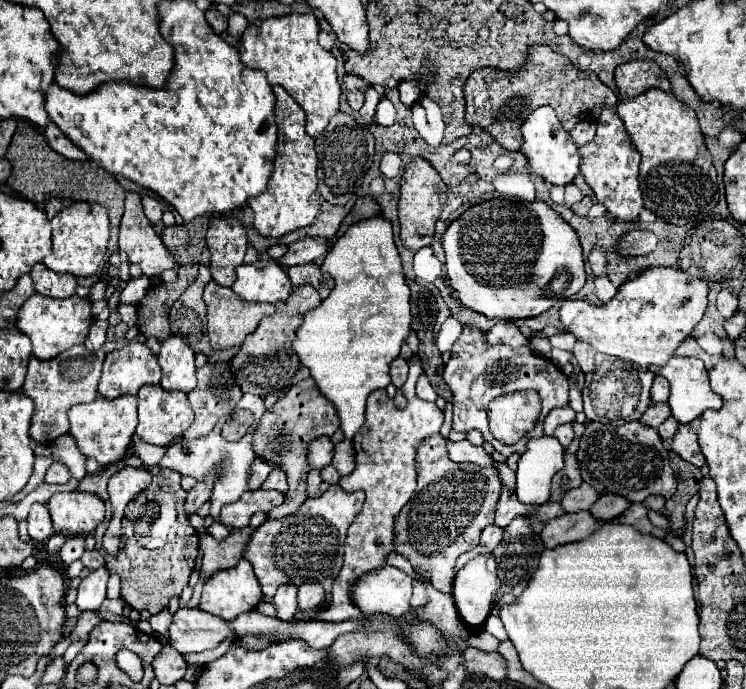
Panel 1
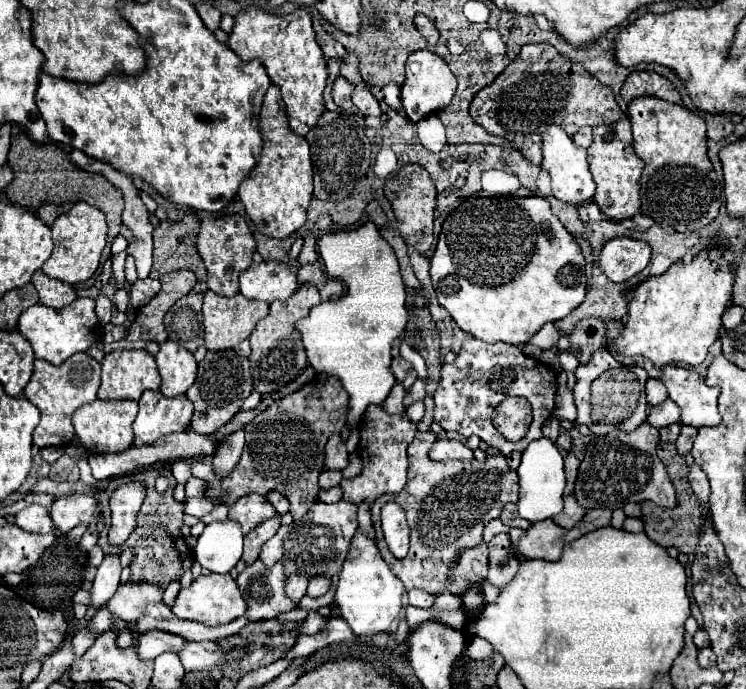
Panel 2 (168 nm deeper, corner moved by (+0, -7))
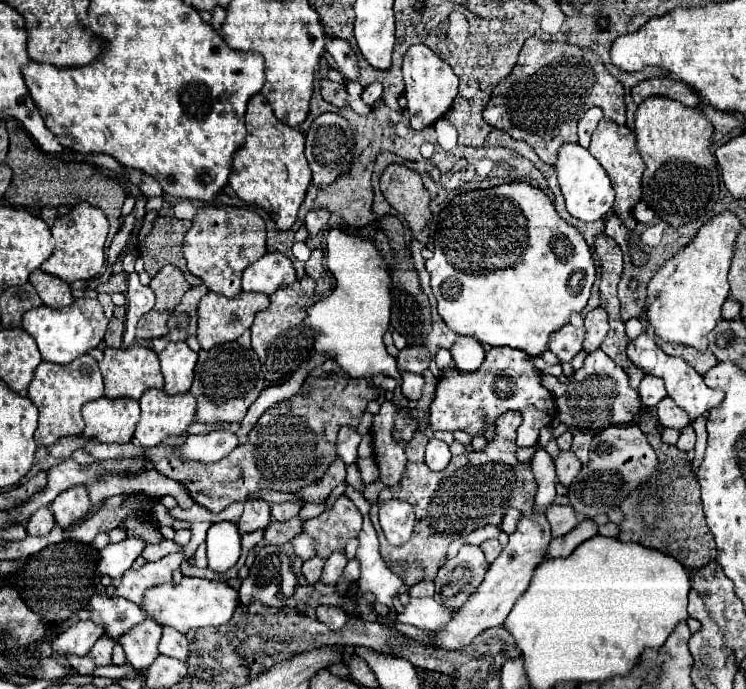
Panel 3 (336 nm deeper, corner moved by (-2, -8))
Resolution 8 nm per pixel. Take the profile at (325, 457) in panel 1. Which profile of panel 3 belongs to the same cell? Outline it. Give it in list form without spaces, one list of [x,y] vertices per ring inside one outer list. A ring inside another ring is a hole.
[[[342,427],[340,433],[338,433],[338,443],[336,443],[336,449],[338,449],[338,455],[344,459],[346,465],[354,463],[356,457],[358,457],[358,443],[360,443],[360,435],[356,433],[356,429],[350,429],[350,427]]]

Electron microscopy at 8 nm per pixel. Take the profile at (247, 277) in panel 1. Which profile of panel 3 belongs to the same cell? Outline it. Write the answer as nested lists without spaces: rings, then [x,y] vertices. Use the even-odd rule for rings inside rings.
[[[266,253],[246,267],[242,277],[242,289],[272,295],[280,285],[292,285],[294,279],[296,271],[286,255]]]

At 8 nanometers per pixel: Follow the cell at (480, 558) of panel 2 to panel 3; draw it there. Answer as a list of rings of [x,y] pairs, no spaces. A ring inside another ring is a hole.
[[[464,545],[458,555],[438,571],[434,579],[434,599],[448,609],[456,609],[478,589],[486,571],[488,561],[480,547]]]

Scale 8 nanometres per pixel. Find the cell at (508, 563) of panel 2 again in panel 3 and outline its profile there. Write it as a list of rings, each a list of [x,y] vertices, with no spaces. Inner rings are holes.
[[[490,539],[490,541],[484,541],[482,545],[480,545],[480,549],[484,551],[484,555],[486,555],[486,559],[488,559],[488,563],[492,563],[498,555],[500,555],[500,551],[502,551],[502,547],[500,547],[500,543],[496,541],[496,539]]]

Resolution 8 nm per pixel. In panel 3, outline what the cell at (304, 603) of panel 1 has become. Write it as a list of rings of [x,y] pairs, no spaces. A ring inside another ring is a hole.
[[[334,551],[332,557],[326,559],[326,565],[324,565],[324,571],[322,571],[322,581],[326,585],[336,585],[336,581],[342,575],[346,563],[348,563],[346,551]]]

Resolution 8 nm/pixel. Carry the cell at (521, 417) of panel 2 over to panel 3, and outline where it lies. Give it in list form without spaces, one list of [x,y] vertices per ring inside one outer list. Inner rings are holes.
[[[506,411],[496,419],[496,437],[486,443],[482,451],[468,451],[464,455],[452,457],[450,465],[436,473],[430,471],[425,463],[425,448],[429,441],[426,435],[417,431],[414,439],[406,445],[406,471],[400,479],[400,483],[394,489],[382,489],[378,495],[378,501],[370,507],[370,519],[374,523],[374,529],[378,533],[380,541],[380,555],[386,563],[392,561],[418,561],[426,569],[426,577],[434,579],[440,561],[446,555],[448,545],[456,537],[464,537],[472,533],[474,529],[482,529],[486,525],[500,525],[502,515],[508,507],[520,509],[522,513],[530,513],[534,509],[534,497],[536,497],[536,477],[530,469],[530,465],[522,465],[516,461],[516,429],[520,425],[520,417],[514,411]],[[400,499],[414,507],[416,513],[416,525],[410,541],[402,547],[394,547],[386,541],[380,525],[378,525],[378,505],[382,501]]]

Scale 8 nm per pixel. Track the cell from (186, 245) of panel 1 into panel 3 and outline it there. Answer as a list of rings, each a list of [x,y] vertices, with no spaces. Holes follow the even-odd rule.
[[[158,217],[152,225],[152,231],[146,235],[140,255],[144,259],[146,271],[154,277],[162,267],[174,265],[178,267],[190,285],[200,285],[202,281],[194,277],[186,261],[182,257],[182,241],[190,229],[190,221],[182,221],[176,217]]]

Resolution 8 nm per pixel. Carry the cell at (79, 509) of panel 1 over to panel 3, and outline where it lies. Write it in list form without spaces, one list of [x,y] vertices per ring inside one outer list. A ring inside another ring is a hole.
[[[84,485],[70,487],[62,495],[58,495],[50,505],[56,523],[62,527],[78,523],[82,517],[86,517],[90,507],[92,507],[92,503],[88,499],[88,491]]]

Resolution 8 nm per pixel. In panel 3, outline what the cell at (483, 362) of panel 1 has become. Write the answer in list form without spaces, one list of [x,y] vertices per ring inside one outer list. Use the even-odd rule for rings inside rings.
[[[490,349],[482,367],[476,373],[460,373],[456,369],[444,371],[436,385],[434,401],[430,403],[430,427],[444,431],[466,431],[468,435],[482,435],[486,419],[496,421],[504,411],[518,411],[522,423],[518,427],[518,447],[532,447],[538,443],[538,431],[556,419],[554,395],[542,387],[538,369],[518,349]]]

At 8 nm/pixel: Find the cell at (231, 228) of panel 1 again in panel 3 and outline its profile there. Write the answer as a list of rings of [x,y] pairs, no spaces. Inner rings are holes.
[[[206,205],[206,207],[200,207],[198,213],[196,213],[196,217],[192,219],[192,227],[186,233],[186,237],[184,237],[182,251],[184,251],[184,259],[188,263],[190,273],[196,275],[196,277],[200,277],[202,283],[210,291],[214,291],[218,295],[226,295],[226,297],[236,297],[242,291],[242,283],[240,283],[242,271],[250,263],[254,263],[256,259],[260,259],[266,253],[266,227],[264,227],[262,217],[254,209],[212,207],[212,205]]]

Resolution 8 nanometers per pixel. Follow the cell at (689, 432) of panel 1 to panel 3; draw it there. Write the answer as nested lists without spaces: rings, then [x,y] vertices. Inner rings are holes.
[[[688,425],[688,427],[684,427],[684,429],[680,431],[680,439],[678,439],[676,447],[682,449],[682,451],[690,451],[690,449],[694,449],[694,443],[696,443],[696,433],[694,433],[694,429]]]

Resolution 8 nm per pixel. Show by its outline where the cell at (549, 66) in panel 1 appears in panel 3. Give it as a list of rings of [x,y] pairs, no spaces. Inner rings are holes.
[[[526,39],[512,73],[498,83],[484,119],[506,131],[510,137],[526,141],[544,163],[556,163],[558,149],[564,143],[576,143],[576,125],[590,107],[600,107],[604,117],[620,125],[626,123],[622,83],[610,75],[598,53],[564,41]]]

